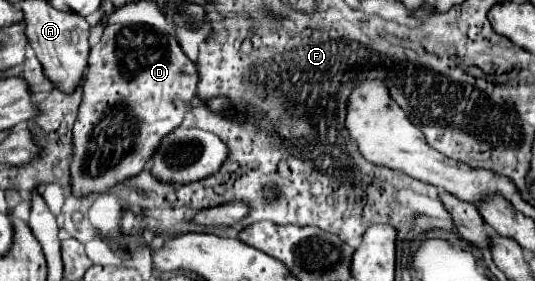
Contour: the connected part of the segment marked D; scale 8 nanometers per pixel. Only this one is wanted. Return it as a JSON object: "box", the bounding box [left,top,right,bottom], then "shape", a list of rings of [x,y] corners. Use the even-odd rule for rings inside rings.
{"box":[71,23,197,197],"shape":[[[111,23],[105,27],[101,41],[91,47],[89,71],[83,81],[83,101],[73,125],[73,151],[71,151],[71,193],[85,197],[91,193],[105,193],[107,189],[137,177],[159,141],[171,133],[197,95],[197,69],[195,63],[181,51],[177,39],[169,33],[151,29],[149,25],[121,25]]]}

